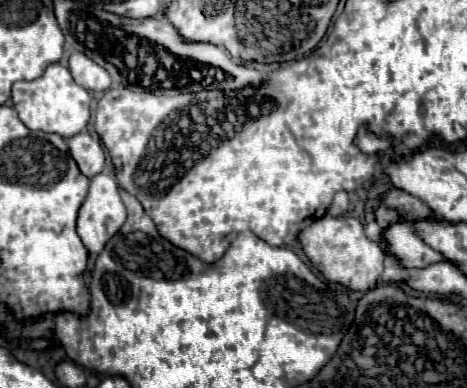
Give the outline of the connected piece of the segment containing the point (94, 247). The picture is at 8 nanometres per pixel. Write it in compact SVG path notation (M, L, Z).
M99 173L91 179L91 187L89 187L89 195L85 199L85 203L79 209L79 219L77 219L77 233L83 241L83 245L87 247L89 253L99 255L103 251L103 247L107 245L107 241L123 227L127 219L127 211L125 205L119 197L119 187L113 175L105 175Z

